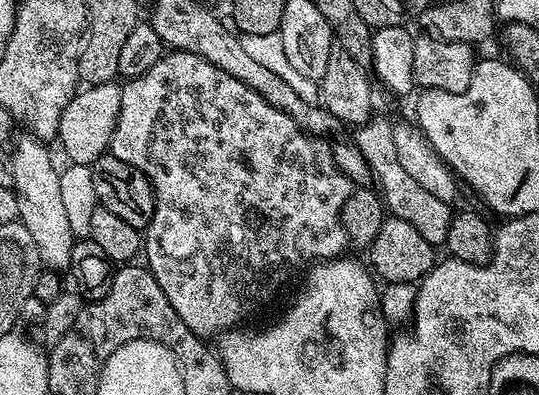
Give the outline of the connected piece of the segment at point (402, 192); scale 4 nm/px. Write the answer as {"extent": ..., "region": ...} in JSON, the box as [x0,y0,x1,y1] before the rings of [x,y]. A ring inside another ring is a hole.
{"extent":[353,116,453,248],"region":[[[373,116],[368,122],[363,123],[354,131],[353,141],[355,147],[365,156],[367,166],[371,169],[371,178],[377,187],[377,192],[383,200],[386,213],[393,218],[405,220],[405,224],[413,224],[429,244],[439,248],[447,241],[447,233],[451,224],[451,215],[453,213],[452,203],[445,200],[437,200],[405,168],[401,165],[401,160],[397,160],[397,148],[393,145],[393,125],[390,121],[379,116]]]}

